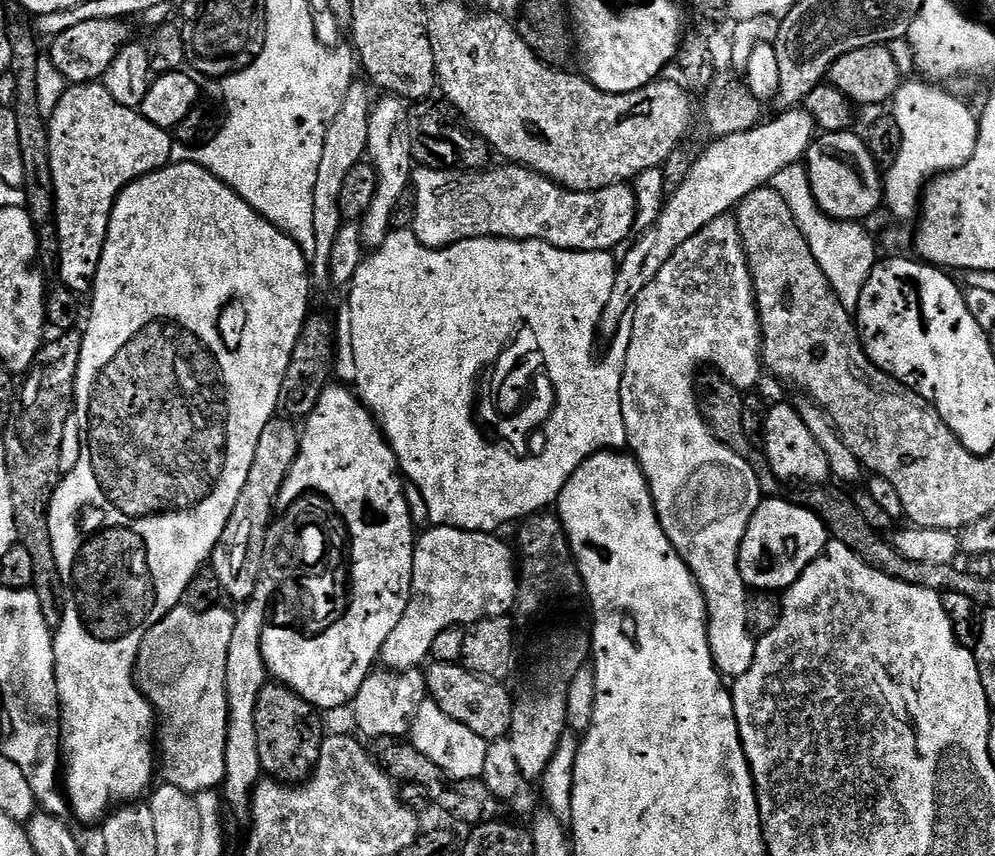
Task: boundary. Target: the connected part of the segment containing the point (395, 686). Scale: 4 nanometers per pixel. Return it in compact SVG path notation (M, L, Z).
M373 671L366 682L362 682L362 690L358 690L354 701L356 724L366 735L372 736L373 741L407 737L412 731L414 714L418 714L427 696L428 681L423 671Z

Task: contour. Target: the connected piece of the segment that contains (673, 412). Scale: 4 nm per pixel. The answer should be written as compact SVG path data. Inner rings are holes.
M727 215L720 216L684 242L658 271L656 280L650 282L645 292L637 298L634 307L636 333L632 336L628 353L622 359L625 376L621 384L627 447L640 463L652 488L662 530L687 562L704 592L704 601L708 604L708 637L712 657L720 669L720 675L725 678L746 674L746 670L754 666L757 637L748 629L750 589L740 572L740 548L748 523L762 499L759 472L712 433L700 411L698 399L698 373L701 370L715 370L741 390L754 387L760 380L760 368L762 372L762 327L756 307L753 270L741 225L730 219Z

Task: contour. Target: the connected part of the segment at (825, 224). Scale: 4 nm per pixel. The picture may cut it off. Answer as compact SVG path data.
M803 163L790 165L771 180L771 187L776 189L778 195L784 199L790 206L794 218L798 222L800 229L804 231L804 237L808 239L810 250L818 262L818 266L826 274L826 278L832 283L832 289L836 291L836 296L849 310L859 309L860 295L862 290L868 284L868 275L872 273L873 268L878 263L876 257L876 244L874 236L864 228L863 223L853 222L851 220L836 220L829 216L820 208L819 202L816 201L815 194L812 192L811 178L808 176L808 169Z

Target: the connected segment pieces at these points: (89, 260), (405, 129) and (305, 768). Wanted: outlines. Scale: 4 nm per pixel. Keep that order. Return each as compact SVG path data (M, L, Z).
M103 83L73 84L62 94L62 98L56 104L56 109L50 113L49 156L50 169L53 170L53 190L55 192L56 202L55 224L57 226L58 238L60 239L58 275L60 274L59 283L63 285L63 287L77 294L91 293L93 286L96 284L96 275L100 269L102 250L104 249L104 243L108 237L108 223L112 217L112 207L116 205L116 197L119 196L120 191L122 191L127 184L133 184L133 182L140 179L141 176L149 176L151 172L158 171L172 160L172 149L174 147L172 136L173 133L169 131L169 129L154 126L154 122L147 120L143 112L122 106L122 102L114 102L114 98L110 98L110 90L106 90Z
M391 94L381 95L378 103L373 107L368 131L367 159L370 161L380 181L378 190L374 194L374 202L370 202L370 210L364 215L360 224L360 232L364 236L364 243L369 249L380 249L392 228L394 206L398 206L398 198L409 191L414 171L414 157L412 154L413 125L408 124L409 101Z
M269 682L264 685L258 700L256 711L256 725L258 726L258 758L260 767L269 777L281 782L304 782L316 771L316 763L324 745L326 729L320 721L321 713L306 702L292 688L279 682Z

